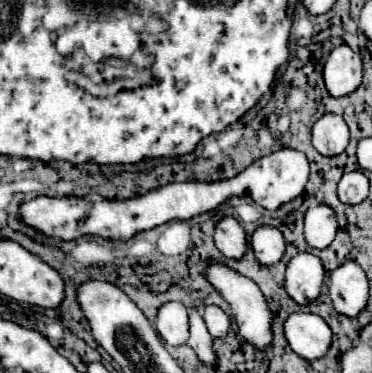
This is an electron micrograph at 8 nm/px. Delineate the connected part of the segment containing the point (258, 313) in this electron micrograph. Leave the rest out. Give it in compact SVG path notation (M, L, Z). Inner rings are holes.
M210 264L206 268L206 276L210 284L226 298L226 302L232 306L232 314L236 318L240 336L256 346L256 350L270 350L272 348L272 312L268 310L268 302L264 302L264 294L260 294L260 288L246 276L236 274L228 266L222 264Z

